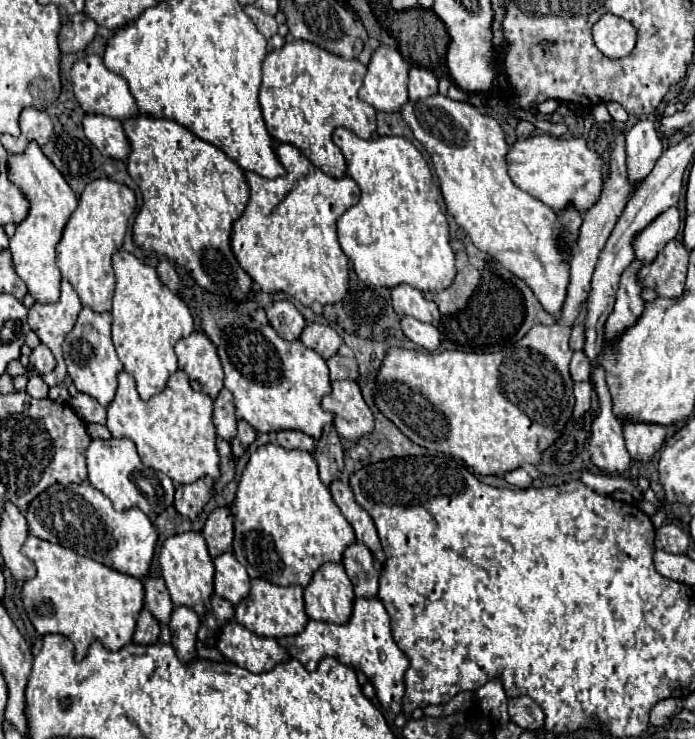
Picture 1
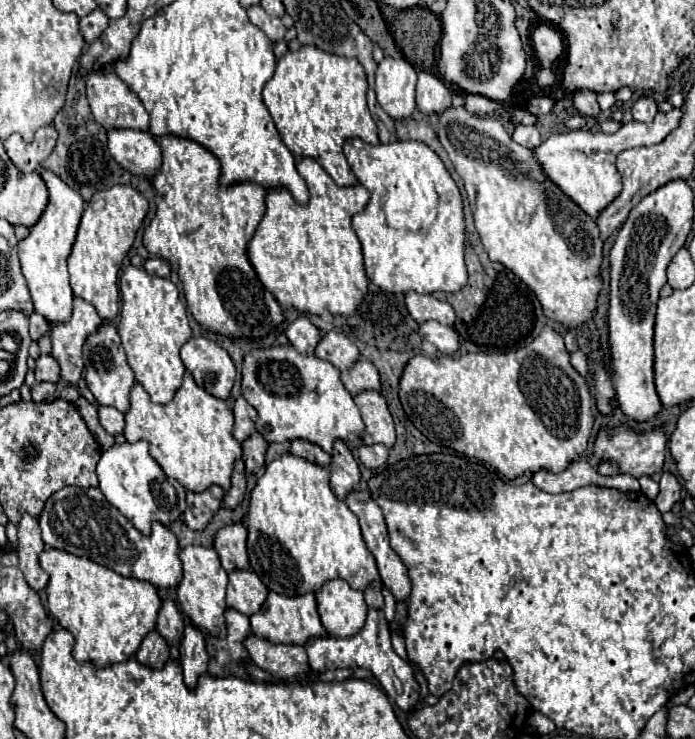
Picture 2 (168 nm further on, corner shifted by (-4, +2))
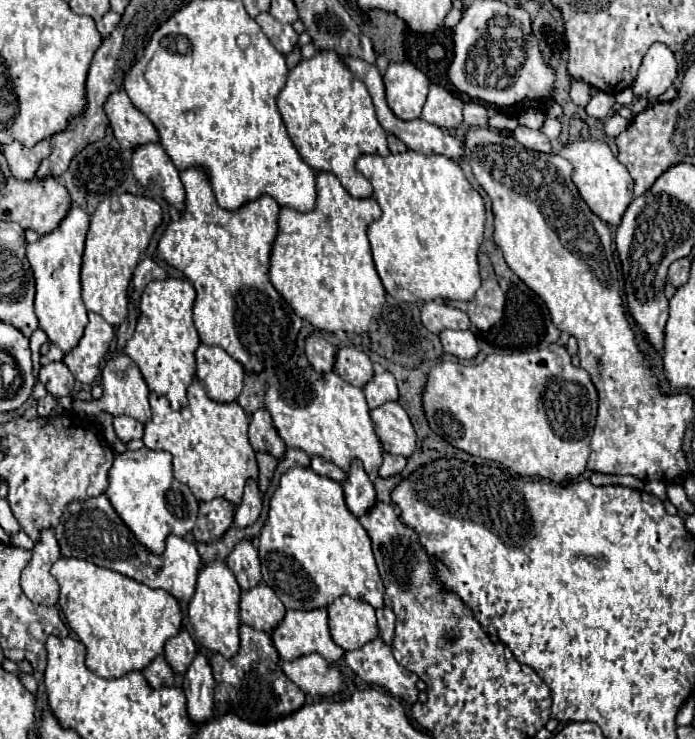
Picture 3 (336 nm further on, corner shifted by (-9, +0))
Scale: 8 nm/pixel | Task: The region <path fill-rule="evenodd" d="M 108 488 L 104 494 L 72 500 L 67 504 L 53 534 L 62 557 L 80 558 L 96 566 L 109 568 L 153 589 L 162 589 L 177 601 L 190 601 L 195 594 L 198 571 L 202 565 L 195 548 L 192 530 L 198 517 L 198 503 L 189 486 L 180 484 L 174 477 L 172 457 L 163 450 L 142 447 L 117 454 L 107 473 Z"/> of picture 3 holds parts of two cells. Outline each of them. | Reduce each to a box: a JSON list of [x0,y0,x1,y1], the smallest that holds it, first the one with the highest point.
[[104,447,198,554],[52,493,202,601]]

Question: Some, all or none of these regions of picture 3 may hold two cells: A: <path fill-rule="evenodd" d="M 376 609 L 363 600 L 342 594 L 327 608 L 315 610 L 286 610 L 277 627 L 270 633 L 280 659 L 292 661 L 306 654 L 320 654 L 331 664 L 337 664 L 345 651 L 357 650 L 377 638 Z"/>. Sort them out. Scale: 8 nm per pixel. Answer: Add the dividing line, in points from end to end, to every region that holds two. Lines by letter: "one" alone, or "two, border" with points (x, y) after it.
A: two, border (326, 609), (330, 635), (345, 650)

